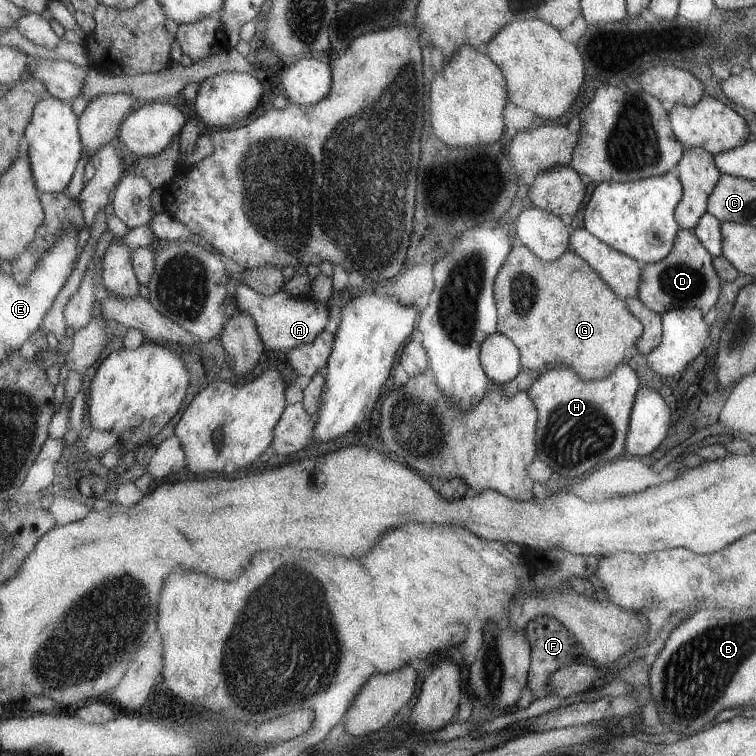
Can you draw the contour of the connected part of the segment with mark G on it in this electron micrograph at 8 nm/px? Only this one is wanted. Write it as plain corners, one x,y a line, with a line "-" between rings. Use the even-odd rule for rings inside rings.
513,245
505,260
501,263
498,274
494,276
494,303
497,305
497,333
506,336
514,342
520,354
521,369
537,371
539,374
553,369
553,366
567,366
567,368
575,370
575,374
584,381
605,379
622,362
625,348
634,346
644,330
642,321
634,314
629,314
630,309
625,308
623,300
619,300
606,281
587,264
586,260
577,256
572,250
564,252
563,256
558,256
553,262
544,262
539,257
536,257
526,246

